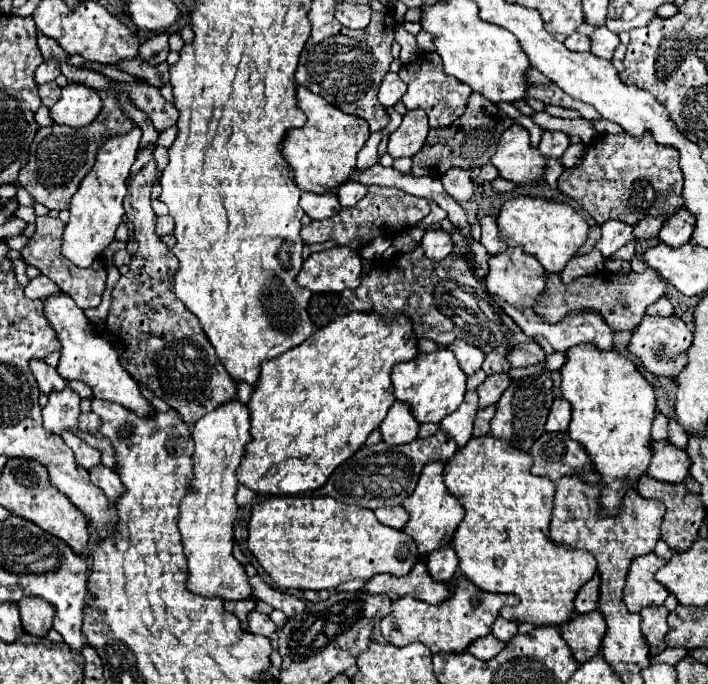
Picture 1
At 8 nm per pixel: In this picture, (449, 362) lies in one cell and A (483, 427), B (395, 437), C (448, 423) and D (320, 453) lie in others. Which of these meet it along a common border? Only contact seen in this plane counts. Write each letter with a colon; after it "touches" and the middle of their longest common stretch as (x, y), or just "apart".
A: apart
B: touches (410, 410)
C: touches (455, 408)
D: touches (391, 372)

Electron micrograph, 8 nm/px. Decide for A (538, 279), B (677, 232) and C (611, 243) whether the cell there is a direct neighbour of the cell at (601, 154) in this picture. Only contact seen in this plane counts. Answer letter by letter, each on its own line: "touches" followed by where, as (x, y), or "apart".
A: apart
B: touches (675, 212)
C: touches (616, 219)

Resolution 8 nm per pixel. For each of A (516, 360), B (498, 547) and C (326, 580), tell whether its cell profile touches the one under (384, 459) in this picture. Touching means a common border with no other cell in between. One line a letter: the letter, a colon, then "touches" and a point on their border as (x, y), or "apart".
A: apart
B: touches (453, 456)
C: touches (343, 502)

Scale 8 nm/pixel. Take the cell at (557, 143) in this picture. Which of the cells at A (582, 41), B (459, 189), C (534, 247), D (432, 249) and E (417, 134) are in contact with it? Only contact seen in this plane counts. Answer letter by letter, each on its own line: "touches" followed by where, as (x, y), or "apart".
A: apart
B: apart
C: apart
D: apart
E: apart

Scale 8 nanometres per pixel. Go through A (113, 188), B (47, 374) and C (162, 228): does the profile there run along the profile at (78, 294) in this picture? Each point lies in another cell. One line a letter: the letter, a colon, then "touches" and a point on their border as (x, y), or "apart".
A: touches (67, 257)
B: apart
C: apart

